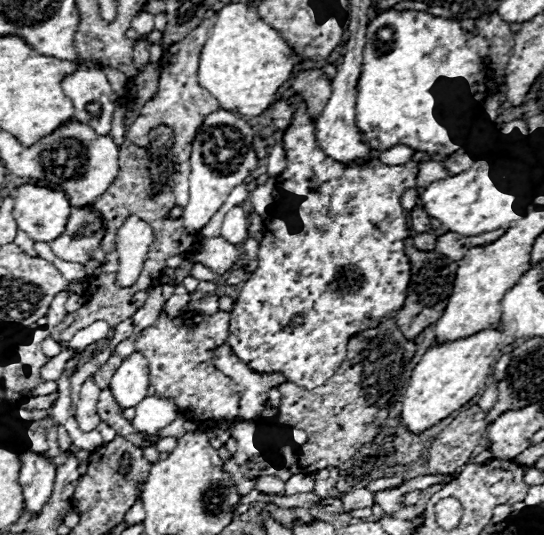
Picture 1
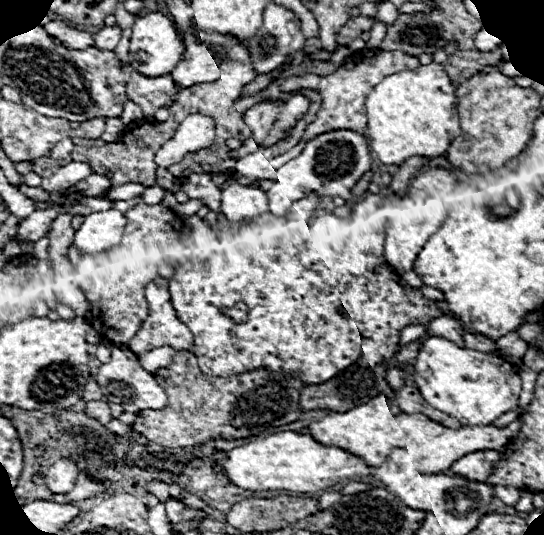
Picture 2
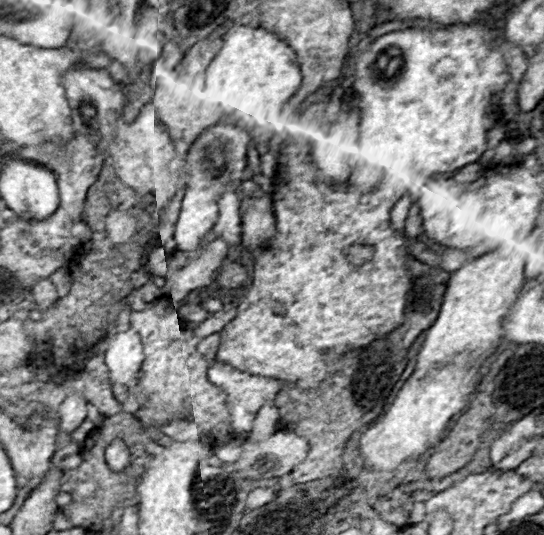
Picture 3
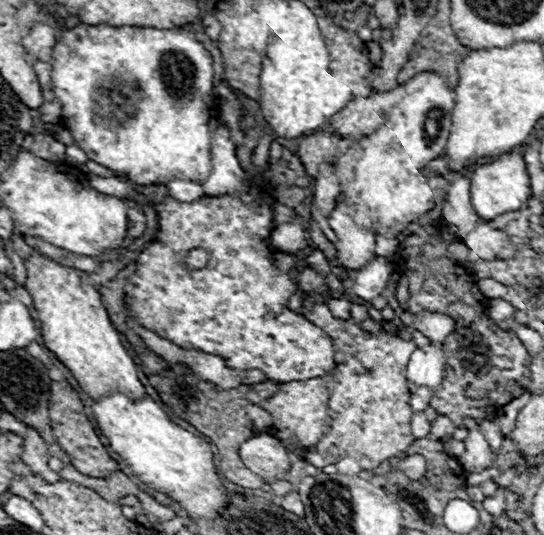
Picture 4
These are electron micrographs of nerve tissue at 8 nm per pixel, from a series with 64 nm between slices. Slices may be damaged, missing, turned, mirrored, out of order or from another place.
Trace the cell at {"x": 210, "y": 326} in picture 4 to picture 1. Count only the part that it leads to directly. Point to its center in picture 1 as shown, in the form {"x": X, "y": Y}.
{"x": 333, "y": 248}

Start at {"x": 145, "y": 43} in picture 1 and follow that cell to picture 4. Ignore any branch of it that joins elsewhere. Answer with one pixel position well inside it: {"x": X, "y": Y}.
{"x": 385, "y": 8}

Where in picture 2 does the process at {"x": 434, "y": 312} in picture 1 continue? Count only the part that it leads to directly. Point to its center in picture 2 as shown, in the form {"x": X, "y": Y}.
{"x": 364, "y": 379}

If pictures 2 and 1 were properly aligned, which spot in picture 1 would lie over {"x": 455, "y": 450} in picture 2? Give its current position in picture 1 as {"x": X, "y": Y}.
{"x": 522, "y": 252}

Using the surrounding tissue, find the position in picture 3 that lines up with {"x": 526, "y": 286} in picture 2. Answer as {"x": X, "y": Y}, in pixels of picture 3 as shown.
{"x": 463, "y": 100}

